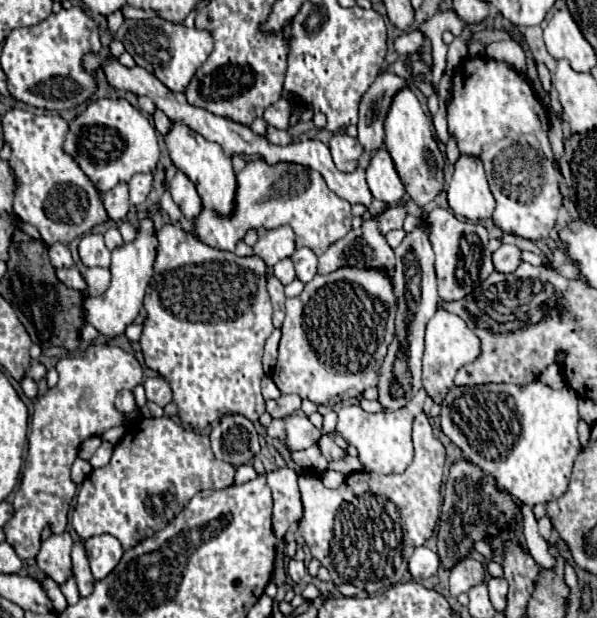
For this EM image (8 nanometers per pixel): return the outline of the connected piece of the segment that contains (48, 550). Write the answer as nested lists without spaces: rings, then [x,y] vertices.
[[[69,533],[51,535],[41,543],[37,553],[37,567],[59,585],[71,575],[71,547],[73,539]]]

